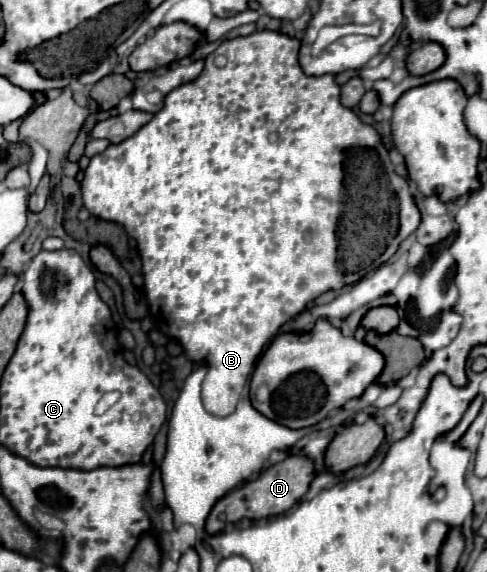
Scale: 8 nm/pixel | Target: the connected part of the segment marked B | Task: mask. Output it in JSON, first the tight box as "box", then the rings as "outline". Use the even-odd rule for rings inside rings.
{"box":[82,30,380,416],"outline":[[[262,30],[262,32],[252,32],[248,36],[238,36],[238,38],[232,38],[232,40],[224,40],[208,58],[206,58],[206,66],[202,70],[202,74],[198,78],[194,78],[192,82],[186,82],[184,86],[178,86],[176,90],[172,90],[168,96],[166,96],[166,102],[162,106],[160,112],[154,114],[154,118],[142,126],[134,136],[126,138],[124,142],[120,144],[112,144],[108,146],[102,154],[96,154],[92,160],[90,160],[90,166],[86,168],[84,172],[84,180],[82,180],[82,200],[84,200],[84,206],[90,210],[92,216],[96,218],[102,218],[102,220],[112,220],[112,222],[118,222],[126,228],[126,232],[138,242],[138,252],[140,252],[140,260],[142,260],[142,276],[144,276],[144,290],[146,290],[146,298],[148,298],[148,306],[150,306],[150,314],[154,318],[154,324],[158,326],[160,332],[164,332],[166,336],[170,338],[176,338],[184,352],[186,352],[186,358],[192,360],[192,362],[206,362],[208,366],[208,374],[204,378],[204,386],[202,386],[202,402],[204,402],[204,408],[210,412],[210,414],[216,414],[216,416],[228,416],[232,414],[232,410],[236,408],[238,404],[238,398],[258,362],[258,356],[262,354],[264,346],[268,344],[268,340],[280,330],[282,324],[286,324],[290,318],[294,318],[298,312],[302,312],[306,308],[308,302],[316,300],[320,294],[328,292],[329,290],[337,290],[344,288],[346,285],[354,284],[358,282],[365,273],[363,271],[356,272],[354,274],[346,274],[341,272],[337,268],[337,257],[338,257],[338,240],[336,237],[337,222],[342,213],[342,160],[344,160],[344,148],[352,148],[352,146],[376,146],[380,142],[380,136],[378,132],[370,126],[370,124],[364,124],[350,108],[342,106],[338,100],[340,100],[340,86],[334,82],[334,76],[332,74],[322,74],[322,76],[306,76],[302,70],[300,70],[300,64],[298,64],[298,48],[300,48],[300,40],[298,38],[290,38],[286,34],[280,34],[280,32],[272,32],[272,30]],[[216,56],[226,56],[226,64],[224,66],[216,66],[214,64],[214,58]]]}

